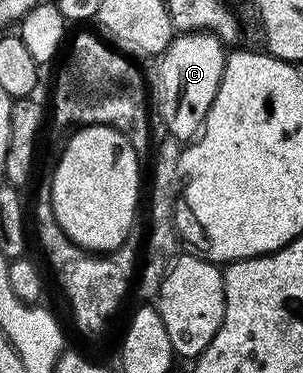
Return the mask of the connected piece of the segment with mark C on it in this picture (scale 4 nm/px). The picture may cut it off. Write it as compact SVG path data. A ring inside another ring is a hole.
M186 31L177 34L172 44L158 57L160 63L156 67L156 80L151 80L150 95L154 100L154 111L160 114L164 127L169 136L177 139L181 145L187 145L199 136L204 129L204 122L210 113L210 105L214 105L214 97L218 93L218 85L222 81L226 44L217 35L208 31Z

